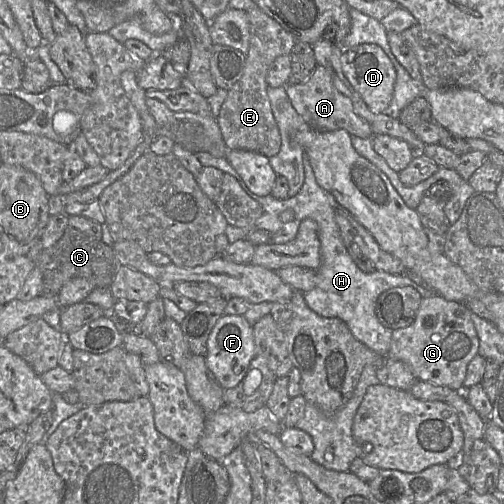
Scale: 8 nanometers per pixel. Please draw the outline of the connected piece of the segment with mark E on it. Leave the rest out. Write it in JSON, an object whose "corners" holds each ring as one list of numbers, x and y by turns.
{"corners":[[257,5,247,10,250,43,242,76,228,91,216,118,229,150,248,150,270,158,281,148,281,135,268,98,266,76,272,62,281,55,290,55,296,41,277,21]]}

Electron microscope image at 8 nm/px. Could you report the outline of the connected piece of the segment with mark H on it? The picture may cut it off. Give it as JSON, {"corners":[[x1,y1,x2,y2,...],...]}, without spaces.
{"corners":[[198,152,195,155,203,167,215,167,223,173,233,176,244,191,262,206,263,214,252,227,239,228,228,224,225,235,230,244,238,240,246,240,246,237,252,230,259,229,271,233,270,244,285,244,296,237,302,220,311,219,315,221,320,240,321,264,316,270,315,287,304,294,306,304,321,317,342,320,348,326,356,340,380,356,387,357,393,330,384,327,376,316,376,302,379,295,396,287,412,287,422,298,430,297,435,293,426,287,417,285,405,274,392,275,379,270,374,270,372,273,365,273,358,268,345,248,335,221,335,214,339,207,334,198,317,183,309,159,305,153,303,152,304,183,297,195,282,200,271,196,271,194,263,197,254,194,226,157,217,158,207,152]]}

